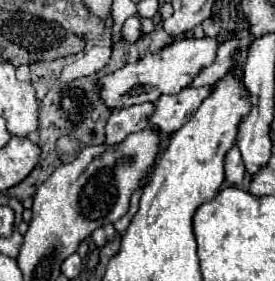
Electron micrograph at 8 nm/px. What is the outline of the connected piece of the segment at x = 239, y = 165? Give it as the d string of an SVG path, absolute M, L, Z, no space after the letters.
M236 145L226 153L226 159L224 159L224 169L226 169L226 181L230 185L240 185L242 179L244 179L244 161L240 157L240 151L236 149Z

